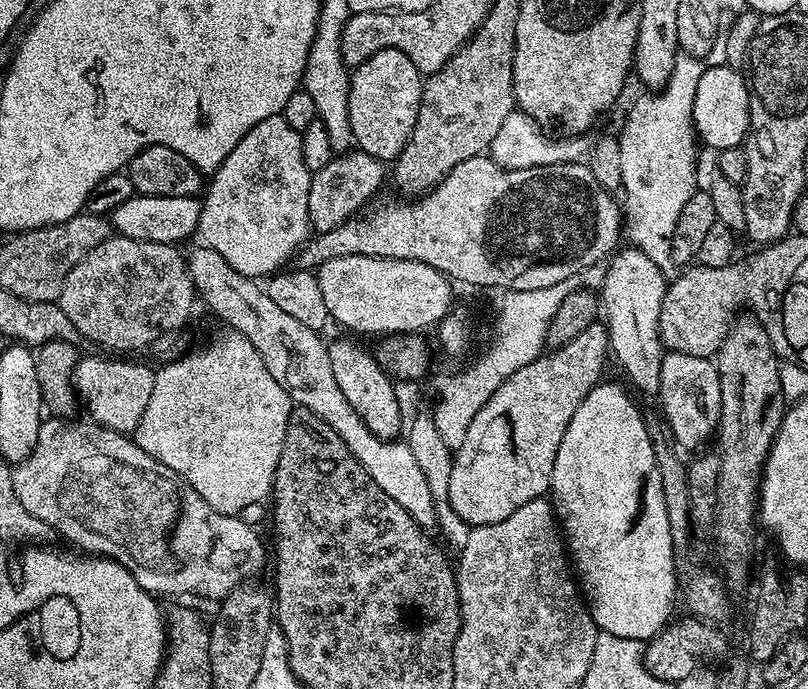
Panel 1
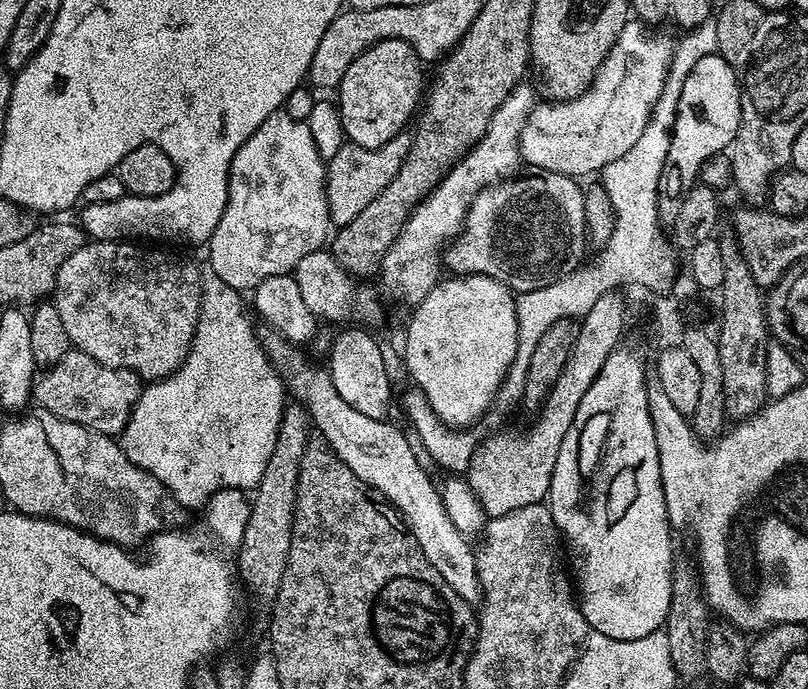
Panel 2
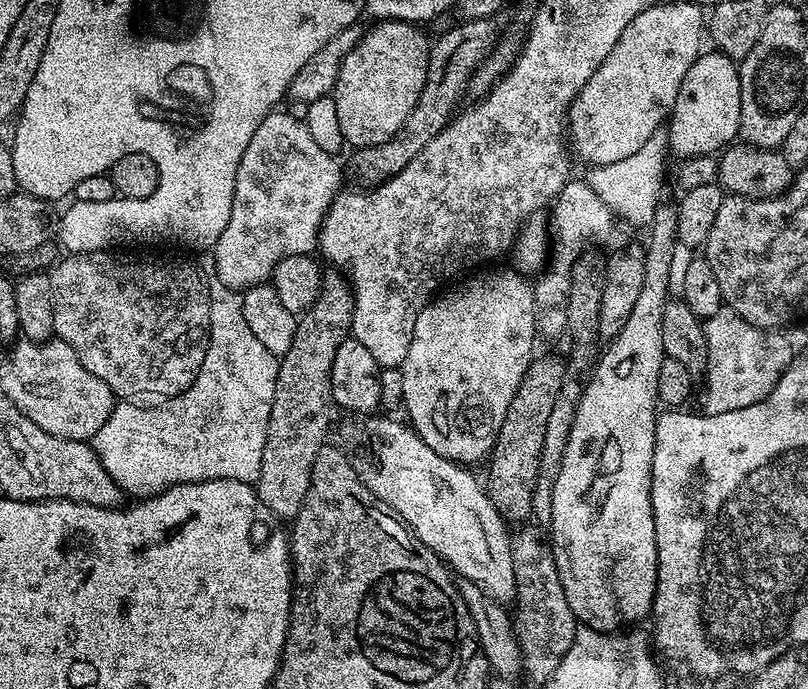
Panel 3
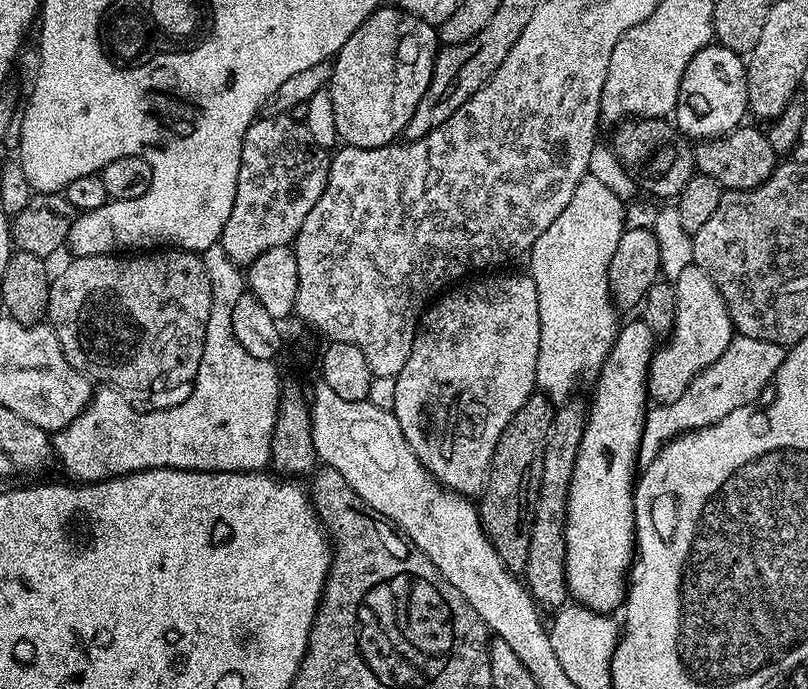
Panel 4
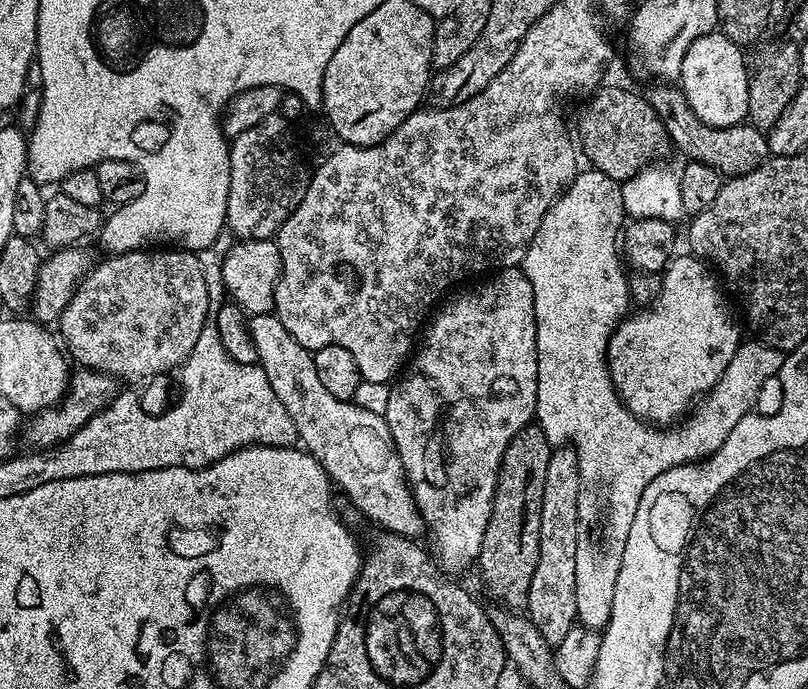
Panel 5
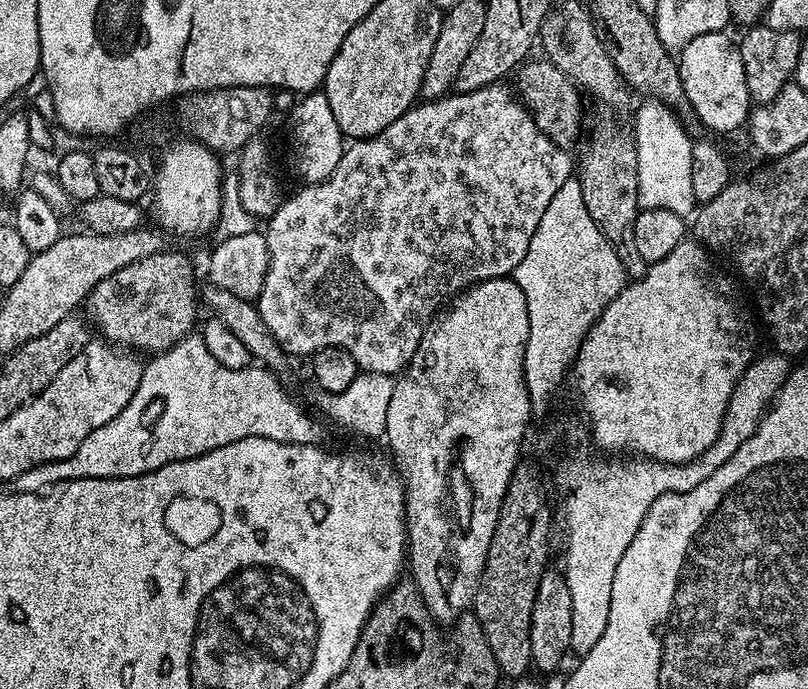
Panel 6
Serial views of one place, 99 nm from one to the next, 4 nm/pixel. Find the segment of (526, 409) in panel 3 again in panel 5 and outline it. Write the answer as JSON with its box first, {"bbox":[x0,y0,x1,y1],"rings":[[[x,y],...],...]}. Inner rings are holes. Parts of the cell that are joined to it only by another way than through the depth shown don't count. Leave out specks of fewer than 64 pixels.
{"bbox":[478,422,554,610],"rings":[[[533,422],[522,429],[506,446],[506,454],[500,463],[498,482],[494,490],[494,506],[490,522],[486,522],[486,534],[482,534],[482,550],[478,561],[480,576],[494,599],[508,610],[520,610],[528,603],[530,580],[537,569],[539,531],[541,529],[542,490],[545,489],[546,468],[550,463],[554,445],[546,438],[539,424]]]}

